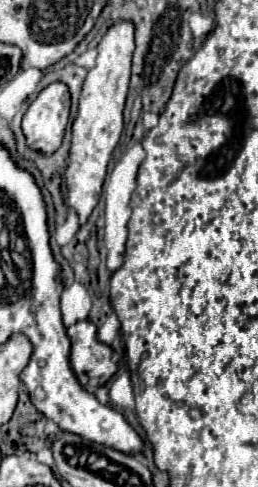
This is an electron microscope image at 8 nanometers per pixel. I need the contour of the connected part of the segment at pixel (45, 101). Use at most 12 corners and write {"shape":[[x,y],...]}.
{"shape":[[45,86],[23,116],[27,144],[53,154],[63,142],[71,96]]}

